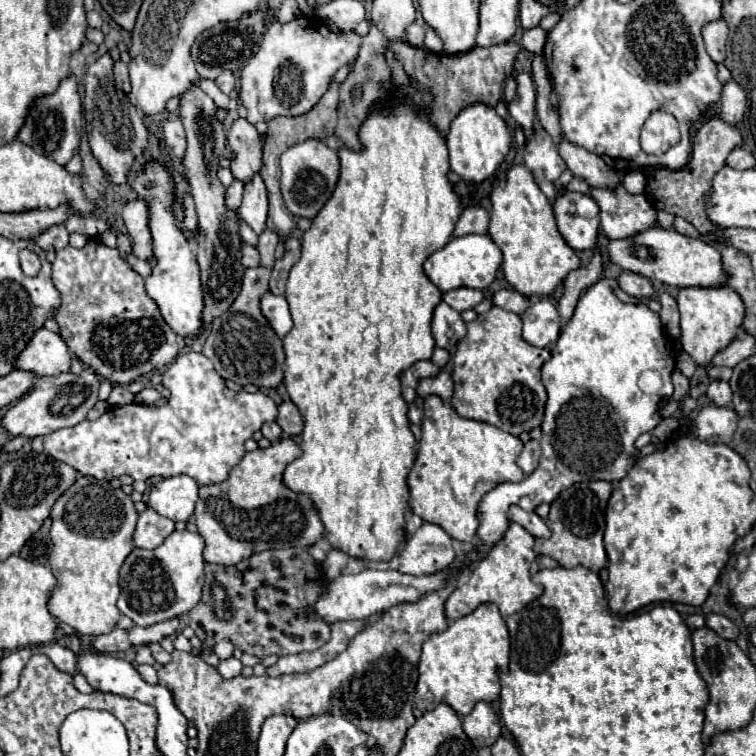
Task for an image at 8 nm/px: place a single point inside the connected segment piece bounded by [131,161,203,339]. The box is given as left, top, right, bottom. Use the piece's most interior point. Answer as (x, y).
(174, 285)

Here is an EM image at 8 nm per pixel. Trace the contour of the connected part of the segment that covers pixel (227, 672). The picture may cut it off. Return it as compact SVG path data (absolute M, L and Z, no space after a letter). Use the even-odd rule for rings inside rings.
M229 657L229 659L225 659L225 661L221 661L221 663L217 665L219 675L221 675L221 677L225 677L225 679L237 677L237 675L241 673L241 669L243 669L243 665L241 665L241 661L239 661L239 659L235 659L235 657Z

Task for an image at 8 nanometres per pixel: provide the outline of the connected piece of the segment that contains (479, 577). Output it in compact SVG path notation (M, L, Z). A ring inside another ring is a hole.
M509 523L505 537L489 551L489 555L485 559L481 559L471 569L469 579L465 583L461 583L449 595L449 599L445 603L445 617L449 621L455 621L455 619L469 615L481 603L495 603L499 607L503 619L507 619L509 615L521 611L527 603L537 599L543 593L543 587L535 585L531 581L531 573L529 573L529 567L531 567L533 559L537 557L533 551L533 541L535 541L535 537L531 533L527 533L521 525Z

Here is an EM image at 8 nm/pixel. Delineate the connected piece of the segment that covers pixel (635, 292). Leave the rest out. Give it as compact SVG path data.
M623 271L619 275L619 287L631 297L651 297L655 293L651 281L633 271Z

